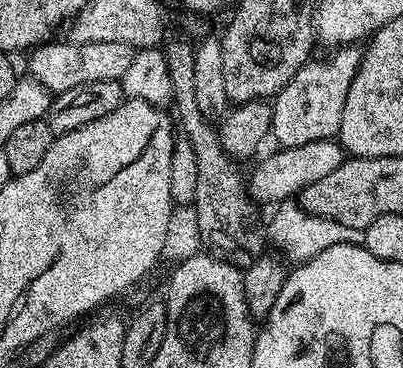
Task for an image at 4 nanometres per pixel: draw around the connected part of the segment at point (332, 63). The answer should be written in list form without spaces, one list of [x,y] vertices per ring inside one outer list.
[[[350,44],[339,46],[332,51],[330,58],[321,58],[306,62],[295,76],[283,89],[272,99],[273,128],[271,131],[272,141],[277,141],[278,147],[298,146],[307,144],[311,140],[336,139],[341,132],[341,121],[343,120],[343,104],[347,104],[347,88],[351,88],[351,80],[355,80],[355,72],[361,63],[363,50],[360,45]]]

